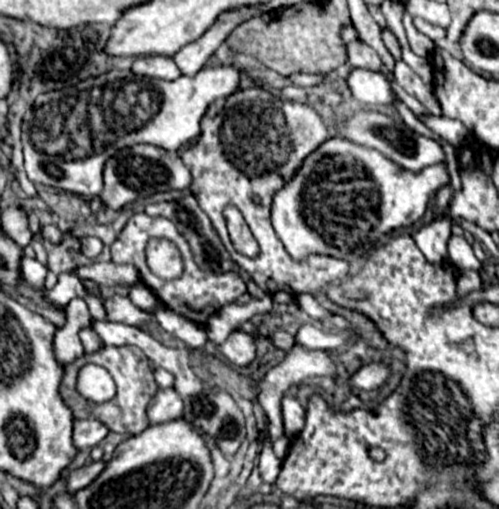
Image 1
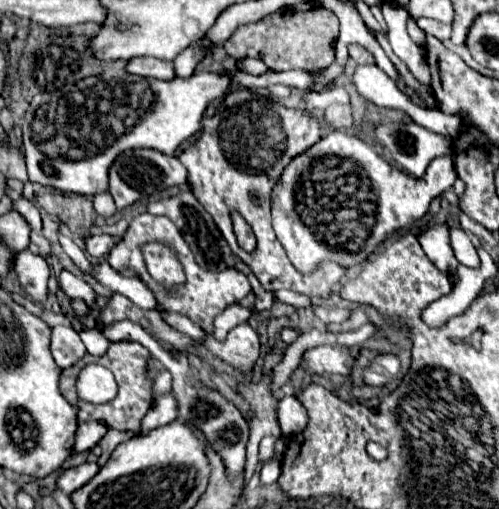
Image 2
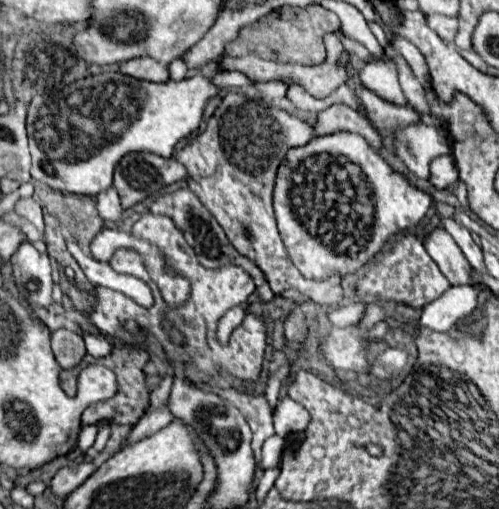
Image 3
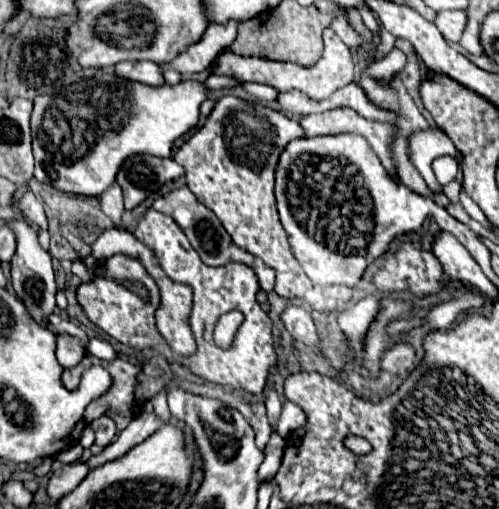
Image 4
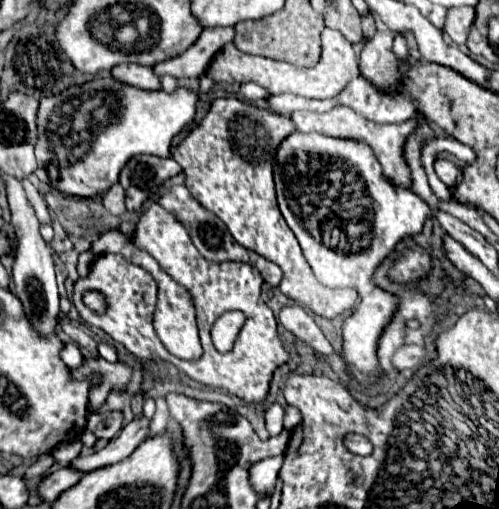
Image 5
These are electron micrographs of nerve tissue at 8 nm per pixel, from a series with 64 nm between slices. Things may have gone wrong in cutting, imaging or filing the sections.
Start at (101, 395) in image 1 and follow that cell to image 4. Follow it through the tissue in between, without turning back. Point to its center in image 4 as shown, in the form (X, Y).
(25, 359)

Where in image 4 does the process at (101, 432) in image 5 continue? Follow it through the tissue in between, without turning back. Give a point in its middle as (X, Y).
(105, 428)

